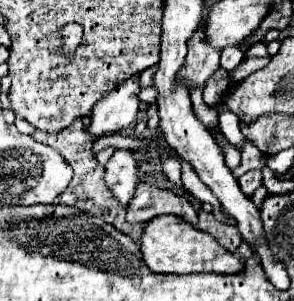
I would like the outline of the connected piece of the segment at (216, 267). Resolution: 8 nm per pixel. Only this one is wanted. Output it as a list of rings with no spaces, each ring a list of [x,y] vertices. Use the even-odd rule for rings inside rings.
[[[159,215],[151,219],[141,235],[143,261],[153,273],[237,273],[243,261],[221,247],[209,233],[195,229],[177,215]]]

